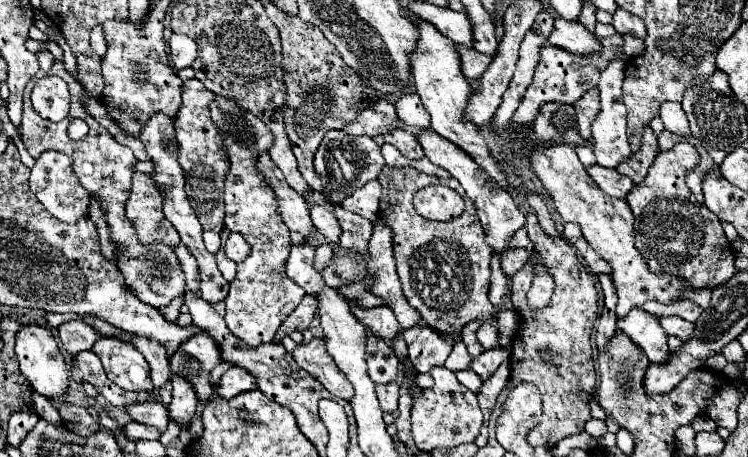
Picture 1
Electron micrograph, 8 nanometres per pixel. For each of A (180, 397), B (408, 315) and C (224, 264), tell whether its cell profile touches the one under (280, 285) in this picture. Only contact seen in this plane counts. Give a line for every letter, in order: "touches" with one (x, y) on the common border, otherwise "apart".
A: apart
B: apart
C: touches (234, 274)

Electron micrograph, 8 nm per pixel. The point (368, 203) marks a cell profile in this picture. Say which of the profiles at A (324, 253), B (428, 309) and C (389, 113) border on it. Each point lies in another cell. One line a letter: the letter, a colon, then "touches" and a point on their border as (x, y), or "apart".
A: apart
B: touches (379, 197)
C: apart

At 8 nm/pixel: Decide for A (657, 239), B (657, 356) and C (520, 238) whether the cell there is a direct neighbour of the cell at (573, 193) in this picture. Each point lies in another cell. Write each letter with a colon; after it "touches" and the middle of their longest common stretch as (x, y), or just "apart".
A: touches (644, 258)
B: touches (629, 311)
C: apart

